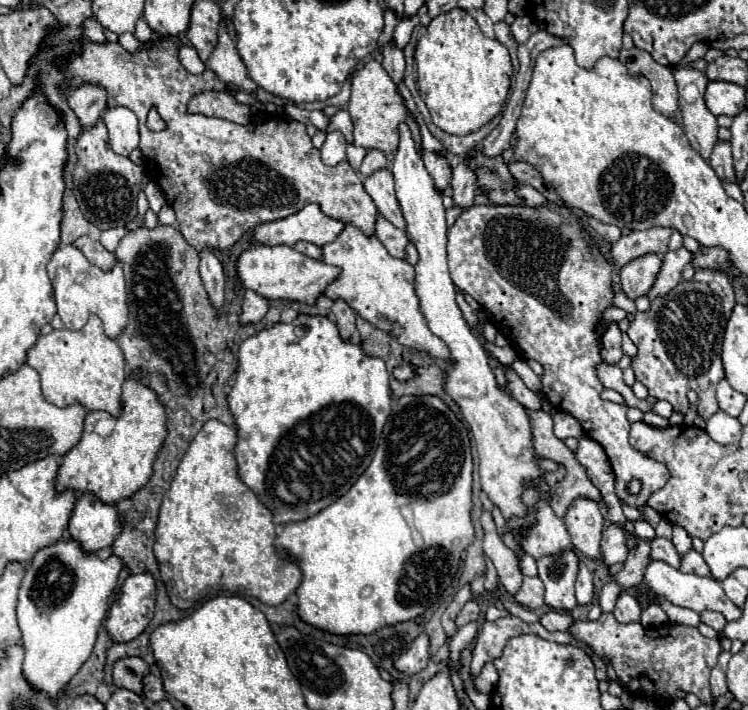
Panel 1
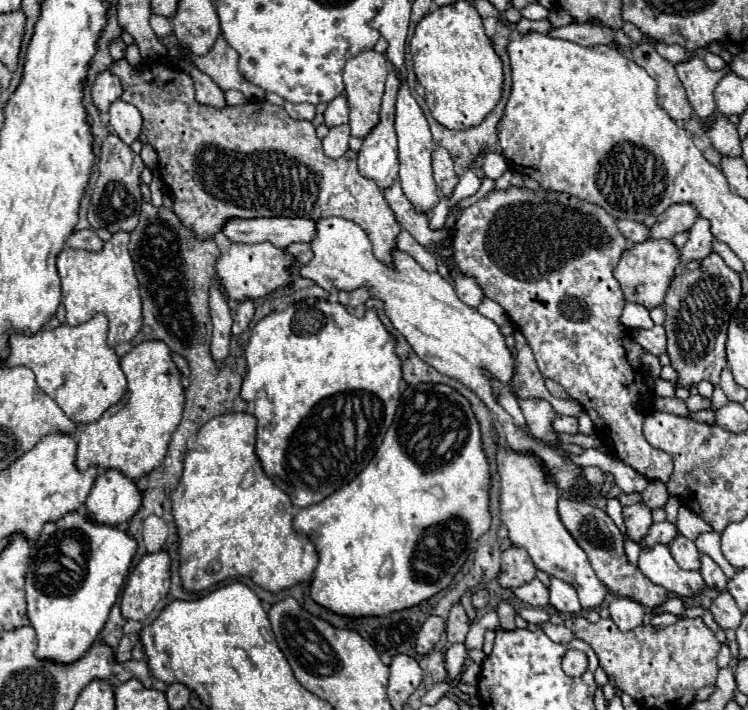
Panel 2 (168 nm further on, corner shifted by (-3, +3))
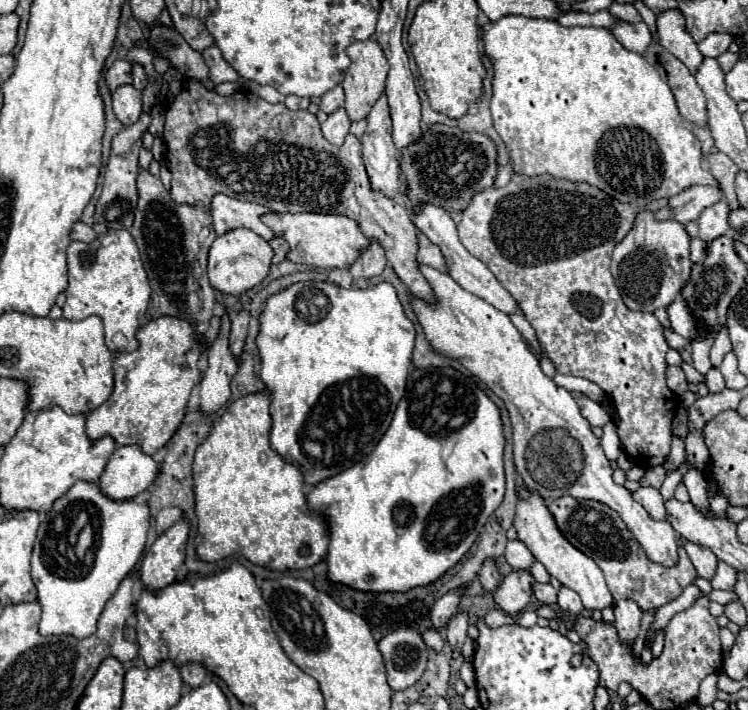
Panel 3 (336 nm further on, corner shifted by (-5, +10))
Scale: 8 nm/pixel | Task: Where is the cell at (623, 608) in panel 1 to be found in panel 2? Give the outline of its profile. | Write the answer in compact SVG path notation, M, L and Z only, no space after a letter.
M618 597L610 603L610 617L618 625L620 631L630 631L638 625L642 625L644 619L644 607L628 597Z

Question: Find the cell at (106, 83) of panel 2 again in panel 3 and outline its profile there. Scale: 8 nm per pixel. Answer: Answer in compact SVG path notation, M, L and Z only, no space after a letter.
M116 60L106 72L106 82L110 90L116 90L122 84L132 84L132 64L126 60Z

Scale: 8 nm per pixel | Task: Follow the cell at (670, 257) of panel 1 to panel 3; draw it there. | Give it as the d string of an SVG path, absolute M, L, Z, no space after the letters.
M722 198L718 204L706 208L698 220L700 224L700 238L704 242L712 242L714 238L722 236L728 232L730 224L728 224L728 216L730 216L730 208L728 208L728 202L726 198Z

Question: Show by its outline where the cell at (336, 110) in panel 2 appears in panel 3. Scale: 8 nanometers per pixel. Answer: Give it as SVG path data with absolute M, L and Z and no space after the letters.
M338 84L336 88L332 88L330 92L326 92L322 96L322 102L320 102L320 110L324 110L326 114L332 114L336 108L344 106L344 90L342 86Z

